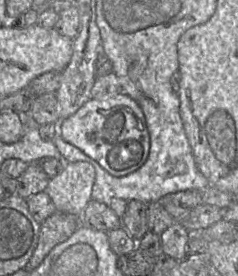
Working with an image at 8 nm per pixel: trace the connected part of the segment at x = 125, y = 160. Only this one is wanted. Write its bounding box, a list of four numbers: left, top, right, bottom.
[59,92,150,177]

